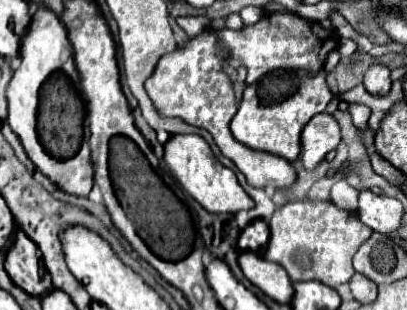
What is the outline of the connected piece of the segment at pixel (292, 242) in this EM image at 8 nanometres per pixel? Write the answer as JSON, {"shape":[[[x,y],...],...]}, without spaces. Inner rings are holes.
{"shape":[[[317,199],[285,203],[273,213],[269,229],[271,237],[269,247],[265,251],[265,259],[279,263],[287,271],[291,281],[315,279],[329,287],[347,283],[355,275],[351,259],[359,245],[367,241],[373,233],[371,229],[365,229],[361,221],[357,221],[355,213],[335,207],[331,201]]]}

